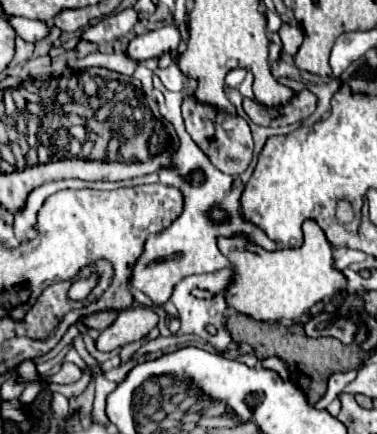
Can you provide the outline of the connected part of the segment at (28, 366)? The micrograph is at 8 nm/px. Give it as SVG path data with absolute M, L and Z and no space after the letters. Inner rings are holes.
M32 360L22 362L22 364L16 368L16 374L20 376L20 380L26 380L26 382L40 380L40 374L36 372L36 366L34 366L34 362L32 362Z

